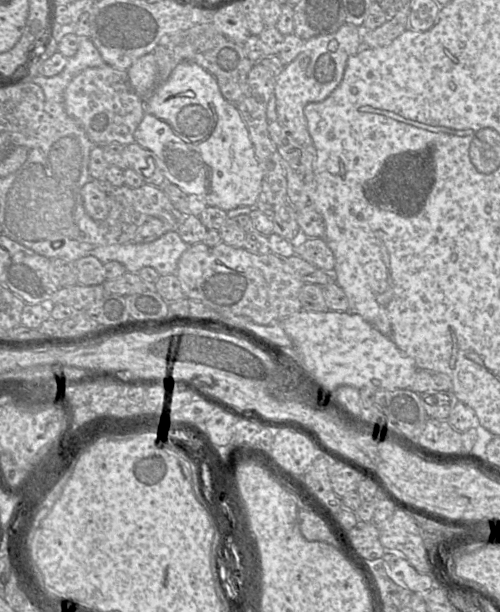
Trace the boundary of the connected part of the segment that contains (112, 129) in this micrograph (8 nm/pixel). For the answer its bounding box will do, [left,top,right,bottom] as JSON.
[64,64,145,146]

